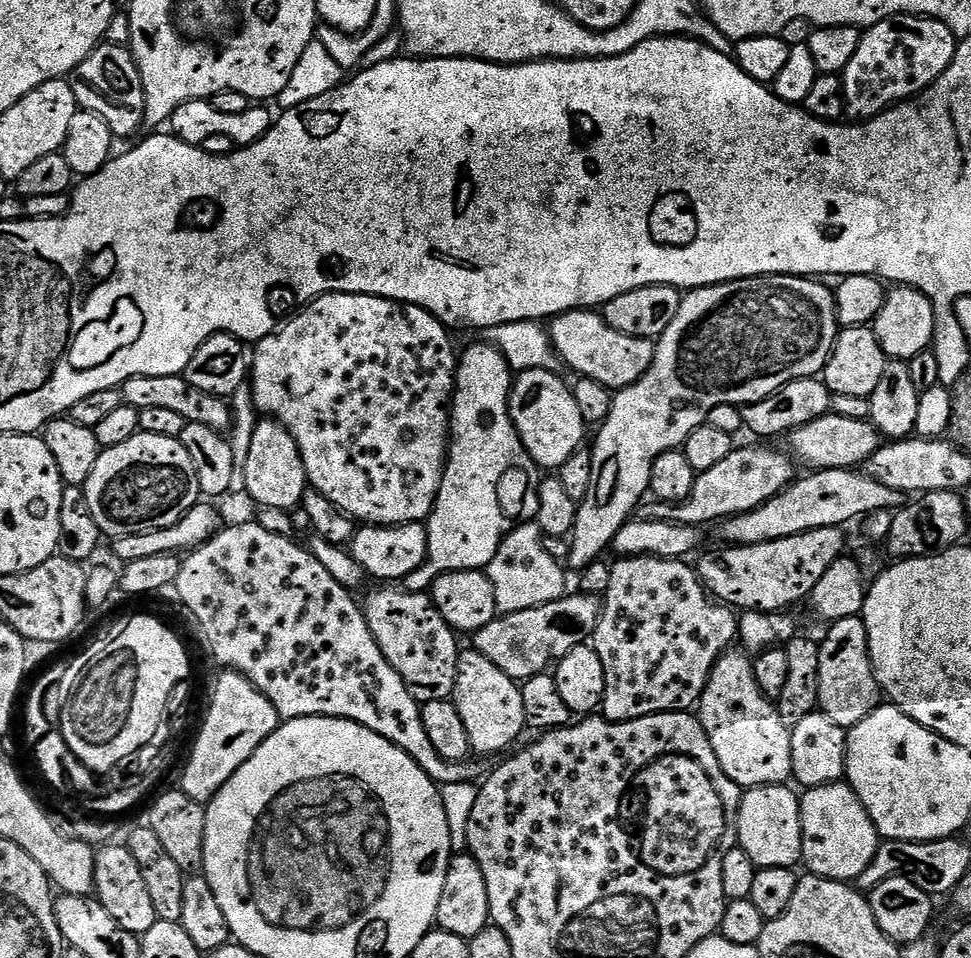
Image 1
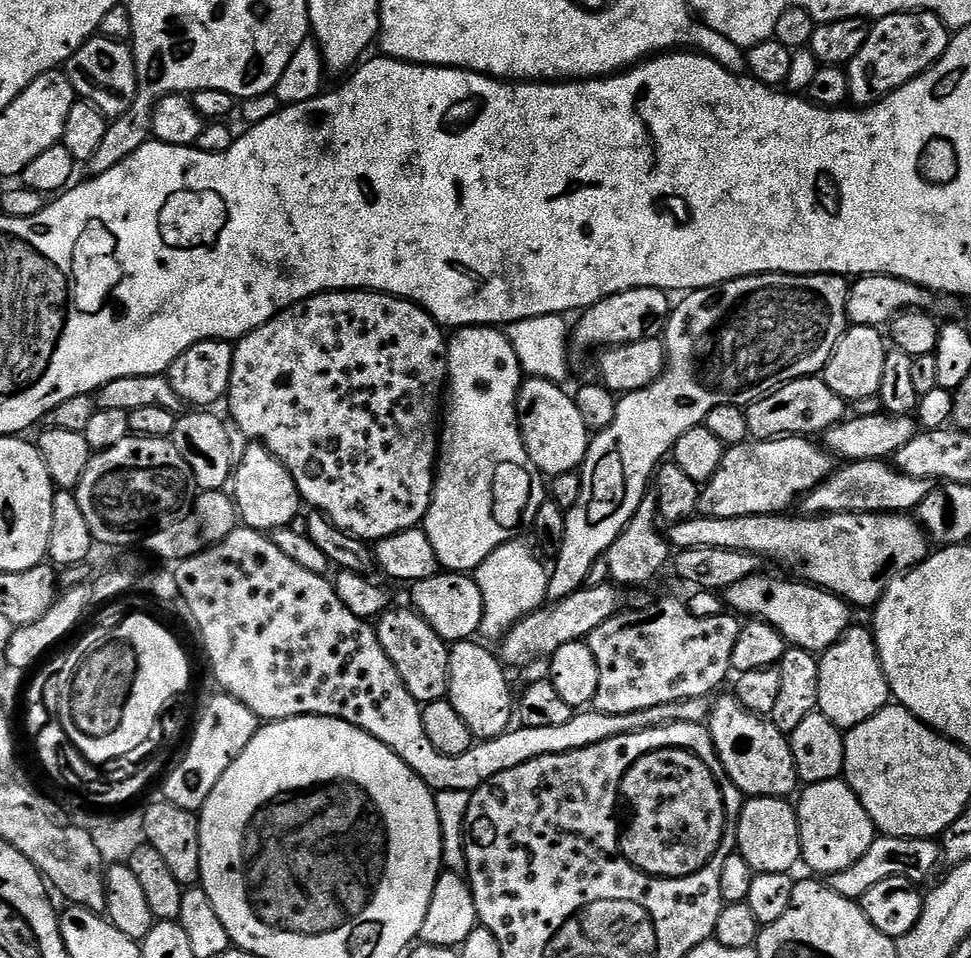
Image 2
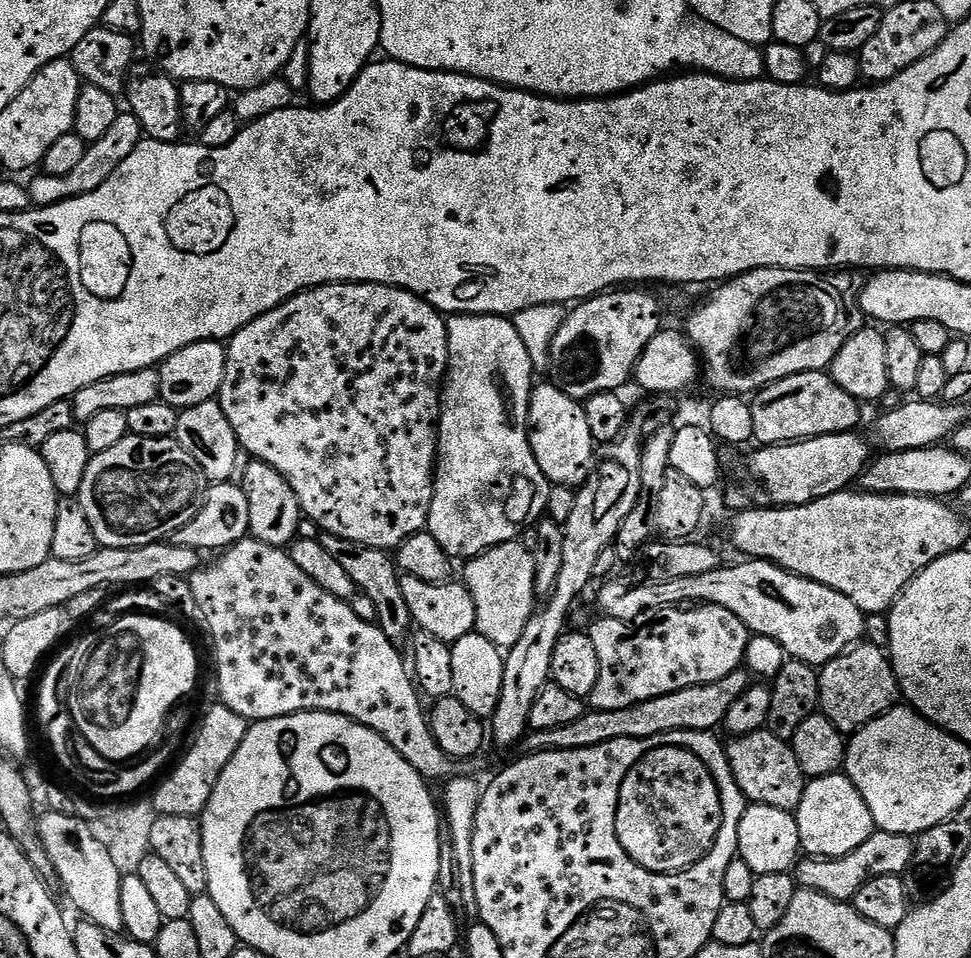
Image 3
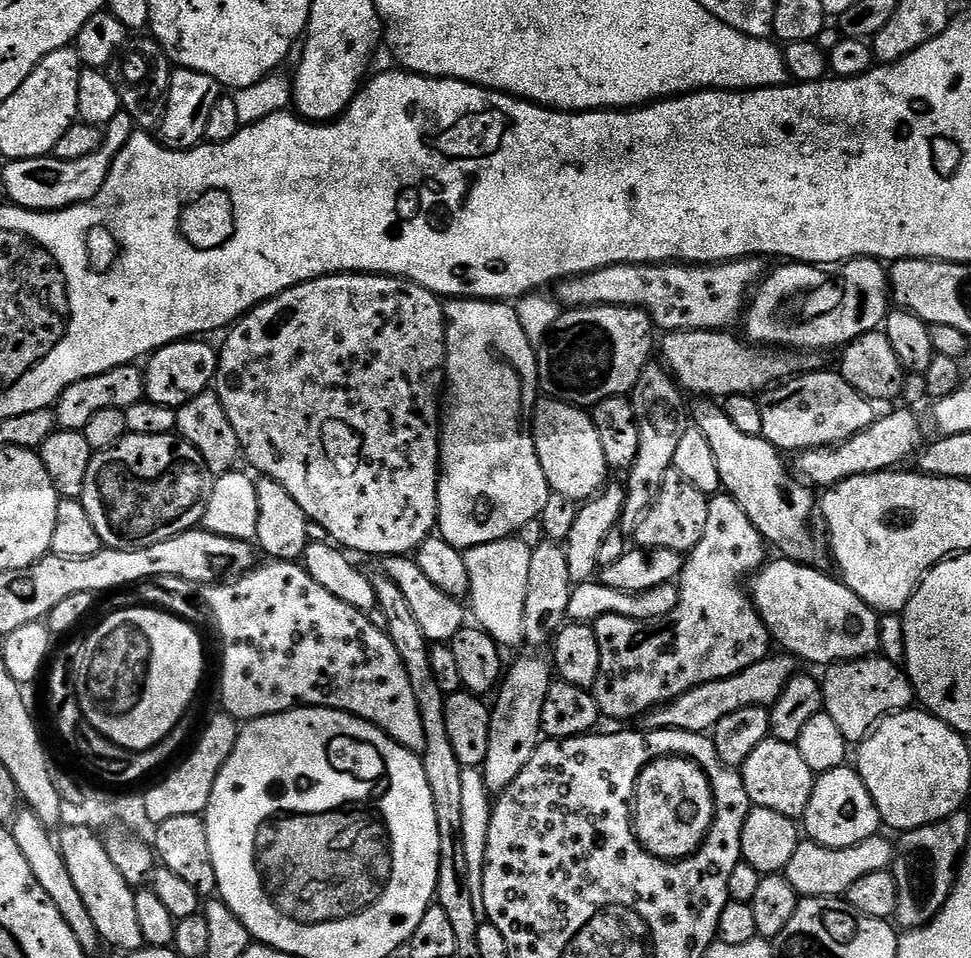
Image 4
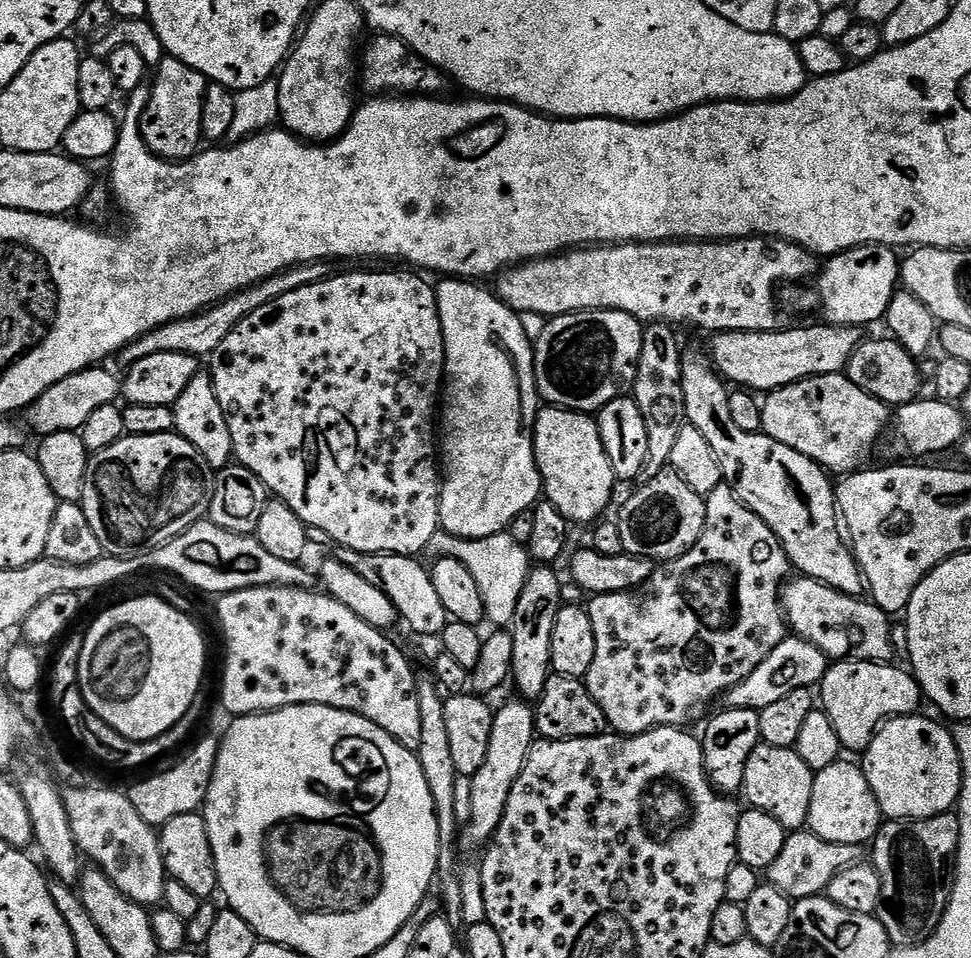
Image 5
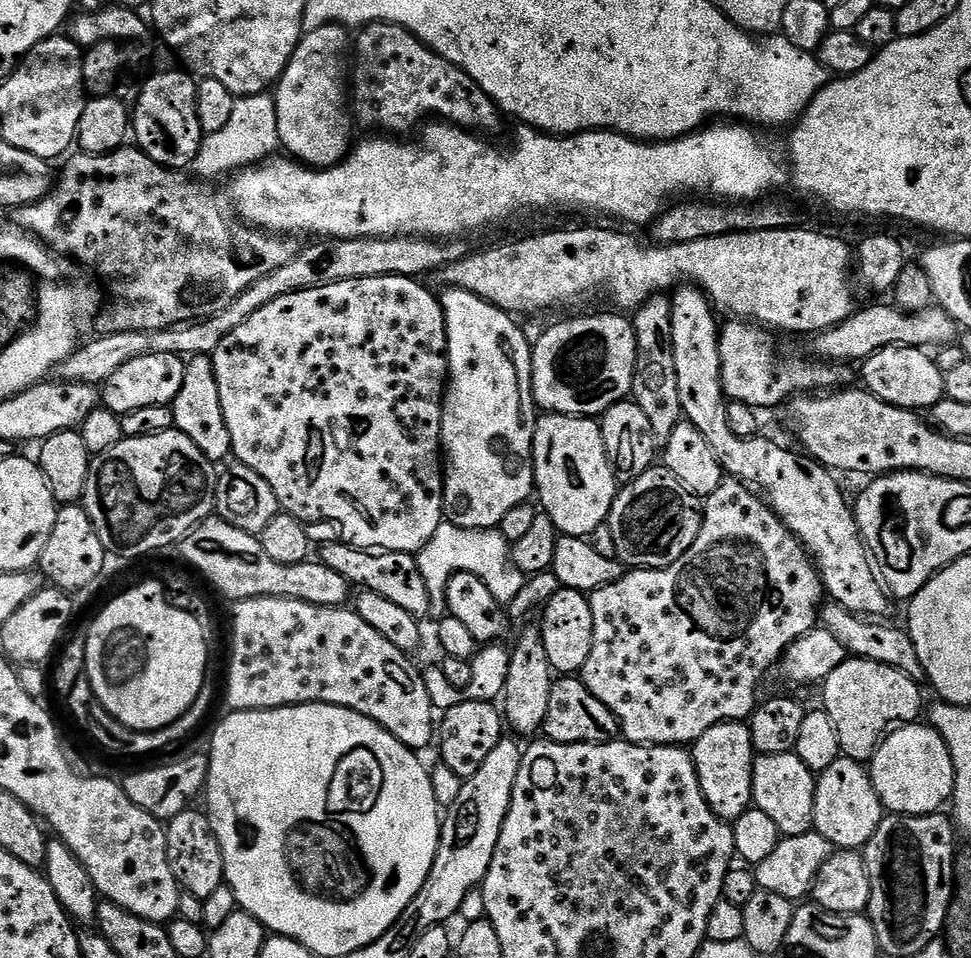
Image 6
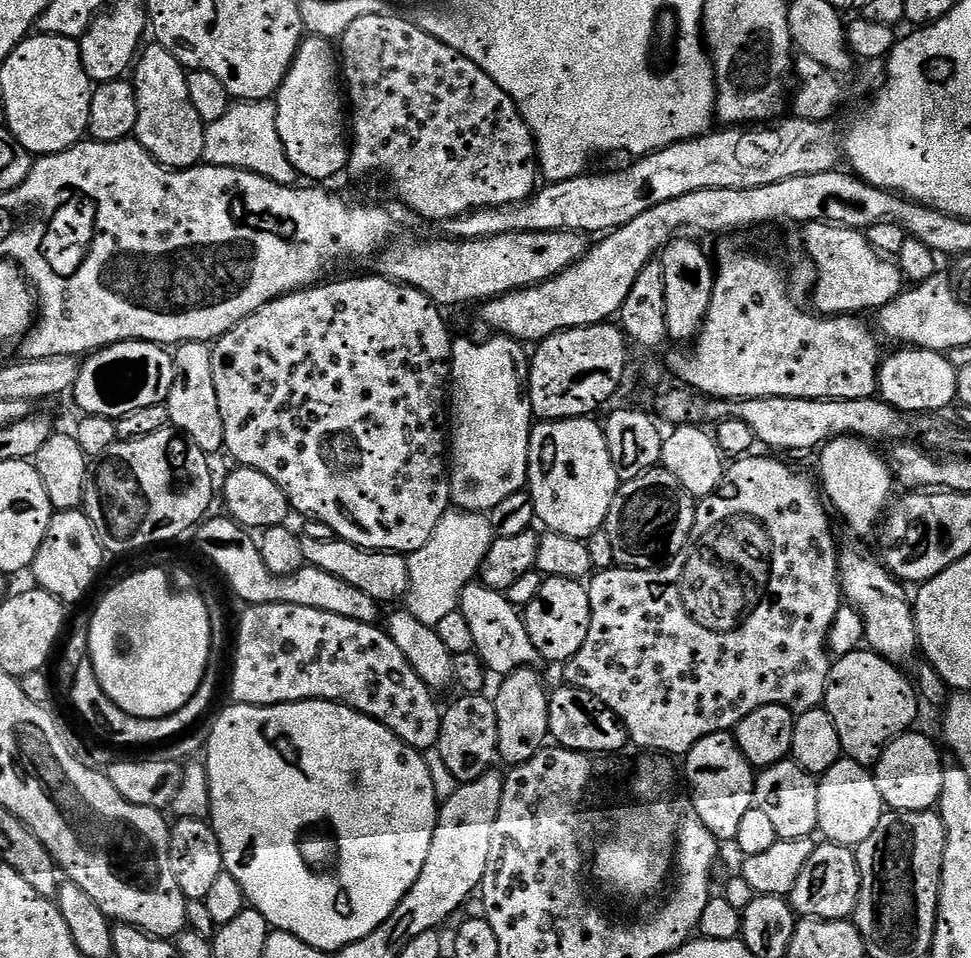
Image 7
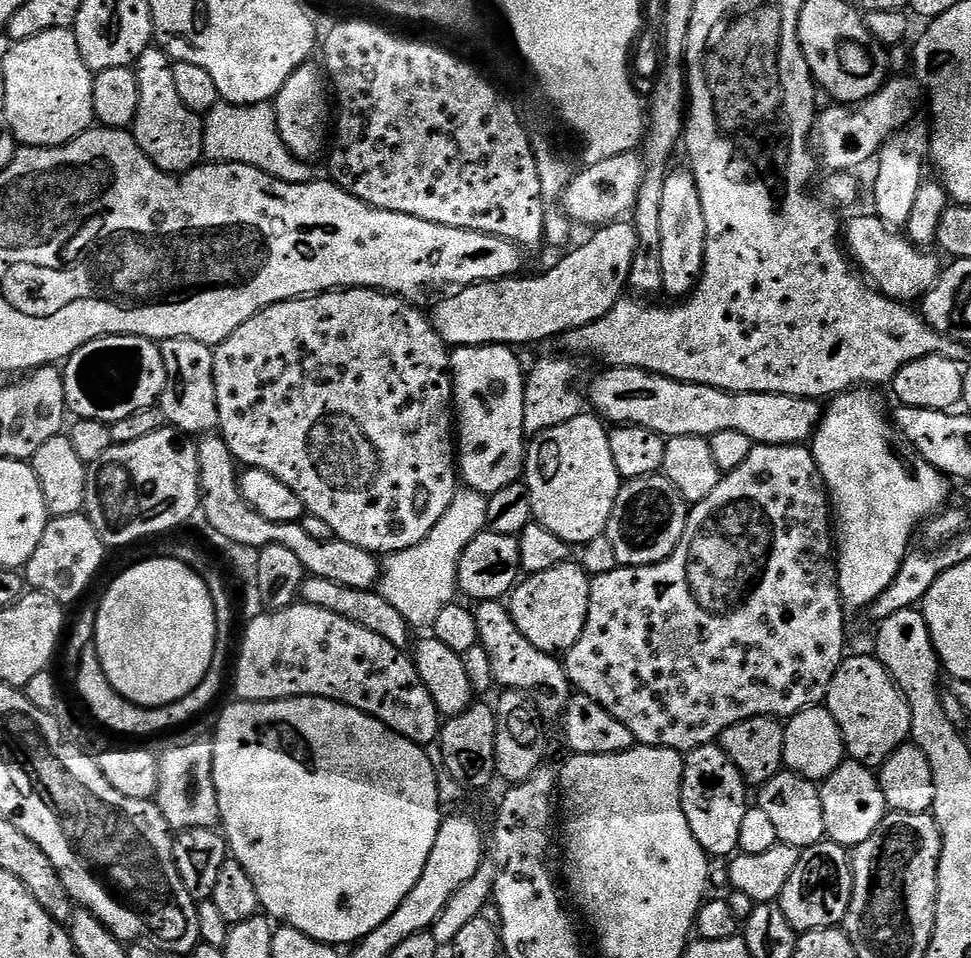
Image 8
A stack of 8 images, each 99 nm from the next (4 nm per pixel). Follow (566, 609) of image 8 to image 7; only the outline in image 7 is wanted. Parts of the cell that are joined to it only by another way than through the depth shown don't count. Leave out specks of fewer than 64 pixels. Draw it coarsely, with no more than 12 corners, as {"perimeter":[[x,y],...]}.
{"perimeter":[[550,576],[522,608],[540,660],[563,666],[590,630],[578,580]]}

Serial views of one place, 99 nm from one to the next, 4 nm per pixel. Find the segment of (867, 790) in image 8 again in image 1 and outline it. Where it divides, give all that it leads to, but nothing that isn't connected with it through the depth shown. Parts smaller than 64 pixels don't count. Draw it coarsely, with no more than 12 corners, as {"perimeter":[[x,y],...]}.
{"perimeter":[[847,782],[800,796],[803,867],[854,882],[882,837]]}

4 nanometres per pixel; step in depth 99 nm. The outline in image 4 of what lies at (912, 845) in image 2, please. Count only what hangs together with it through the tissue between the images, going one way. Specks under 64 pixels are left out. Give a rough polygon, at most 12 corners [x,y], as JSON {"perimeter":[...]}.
{"perimeter":[[884,834],[849,848],[804,838],[782,875],[797,897],[844,898],[889,871]]}

